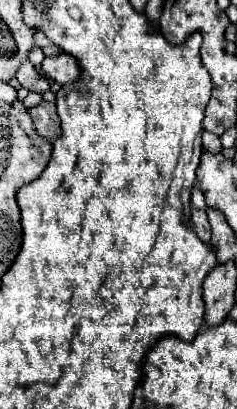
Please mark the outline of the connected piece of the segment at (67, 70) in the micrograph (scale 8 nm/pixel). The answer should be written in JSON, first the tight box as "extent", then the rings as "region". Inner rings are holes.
{"extent":[42,53,80,83],"region":[[[60,53],[60,55],[52,55],[52,57],[46,57],[44,63],[42,63],[42,71],[58,81],[58,83],[74,83],[80,79],[80,67],[78,67],[78,61],[68,55],[68,53]]]}

